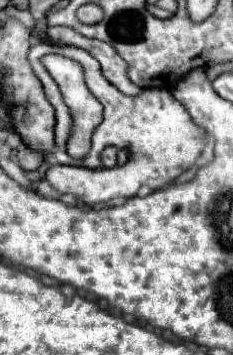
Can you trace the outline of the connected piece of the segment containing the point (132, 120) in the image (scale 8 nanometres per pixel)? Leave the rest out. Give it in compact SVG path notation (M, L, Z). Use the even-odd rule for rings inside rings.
M32 43L30 51L28 51L28 63L30 63L32 71L36 73L36 77L42 81L46 97L50 99L50 103L56 109L56 145L54 145L54 157L58 159L60 165L54 165L54 167L50 167L46 171L46 181L58 193L62 193L62 195L64 193L76 195L76 199L82 201L84 205L106 203L106 201L118 199L118 197L124 197L124 199L136 196L144 197L154 191L160 191L162 187L166 189L170 185L192 181L196 175L196 171L202 165L206 165L206 163L213 160L212 158L204 158L202 157L204 155L200 154L202 153L202 149L208 145L210 135L200 125L194 123L194 119L190 117L190 113L186 111L186 107L170 93L170 89L146 89L138 97L128 97L128 95L120 93L112 83L106 81L106 77L100 71L100 63L88 51L84 51L80 47ZM48 53L58 53L58 55L64 55L68 59L78 61L82 65L82 69L84 69L84 77L86 77L88 89L104 105L104 121L94 129L92 151L88 153L86 159L72 159L66 153L66 139L70 135L72 117L70 117L70 111L68 111L68 107L66 107L64 99L62 99L62 93L60 93L56 81L48 75L48 71L40 63L42 55L48 55ZM108 145L116 145L116 147L124 149L130 155L128 163L122 165L122 167L100 169L102 167L100 153ZM66 165L78 165L78 167L66 167ZM90 169L98 169L98 171L90 171Z

